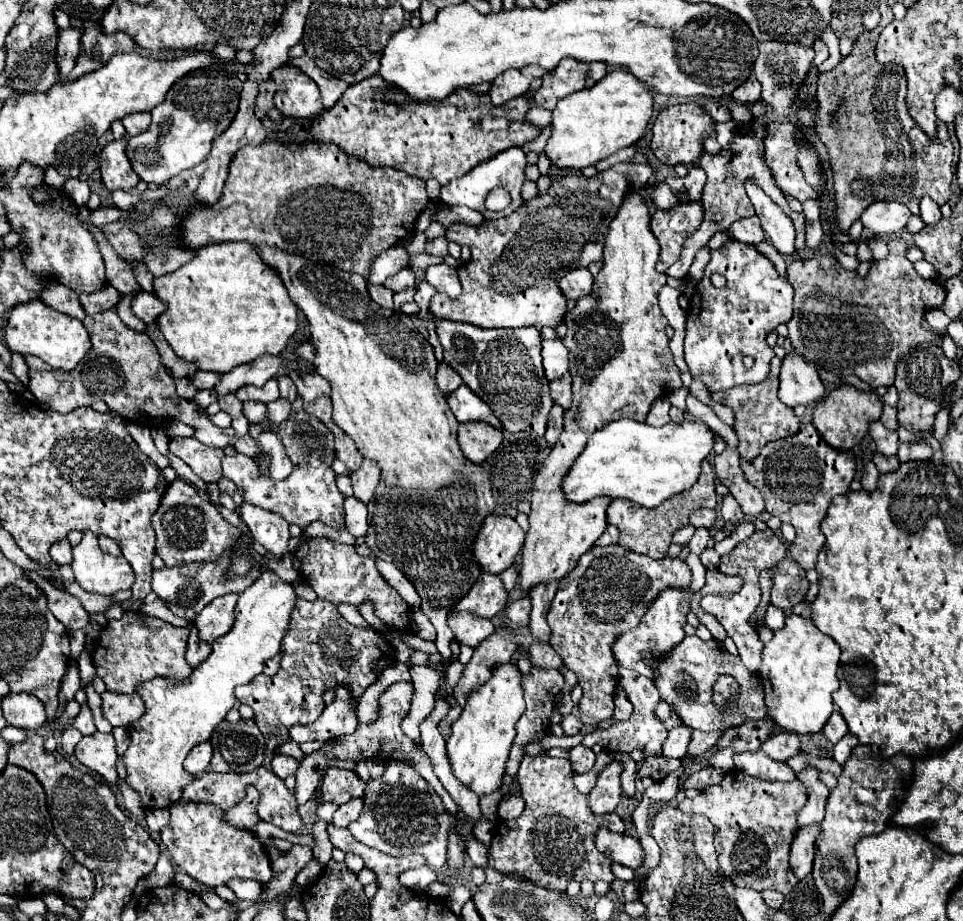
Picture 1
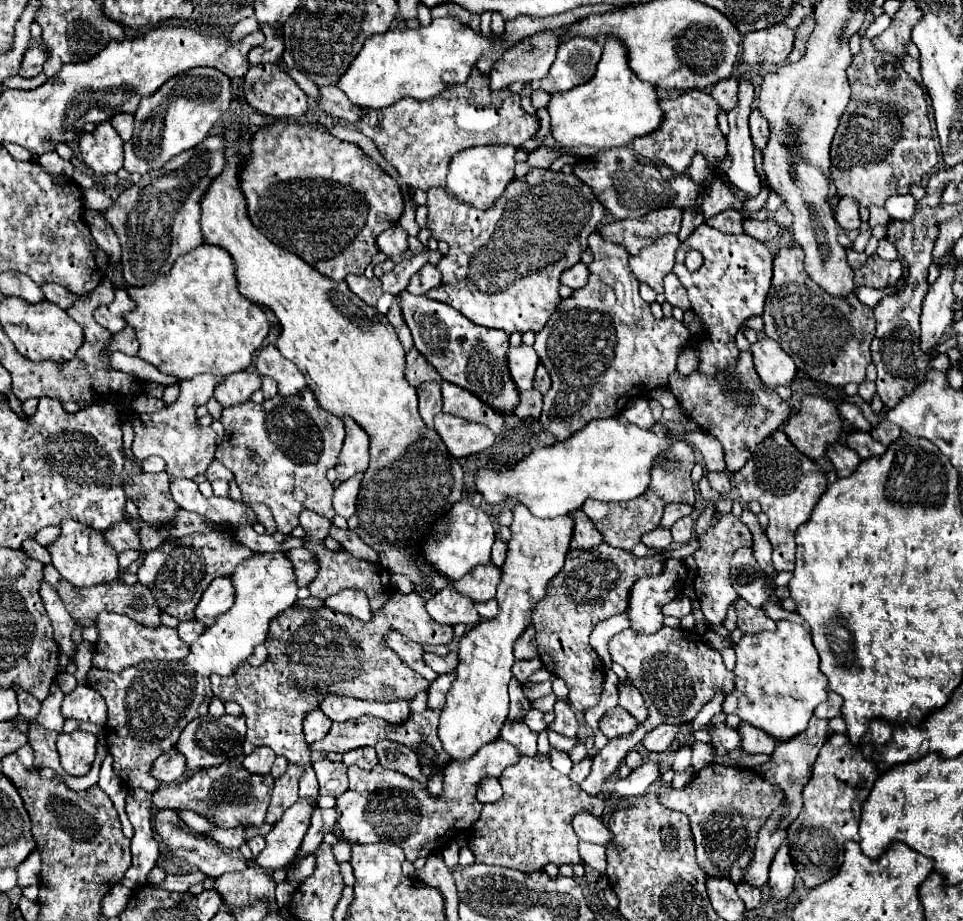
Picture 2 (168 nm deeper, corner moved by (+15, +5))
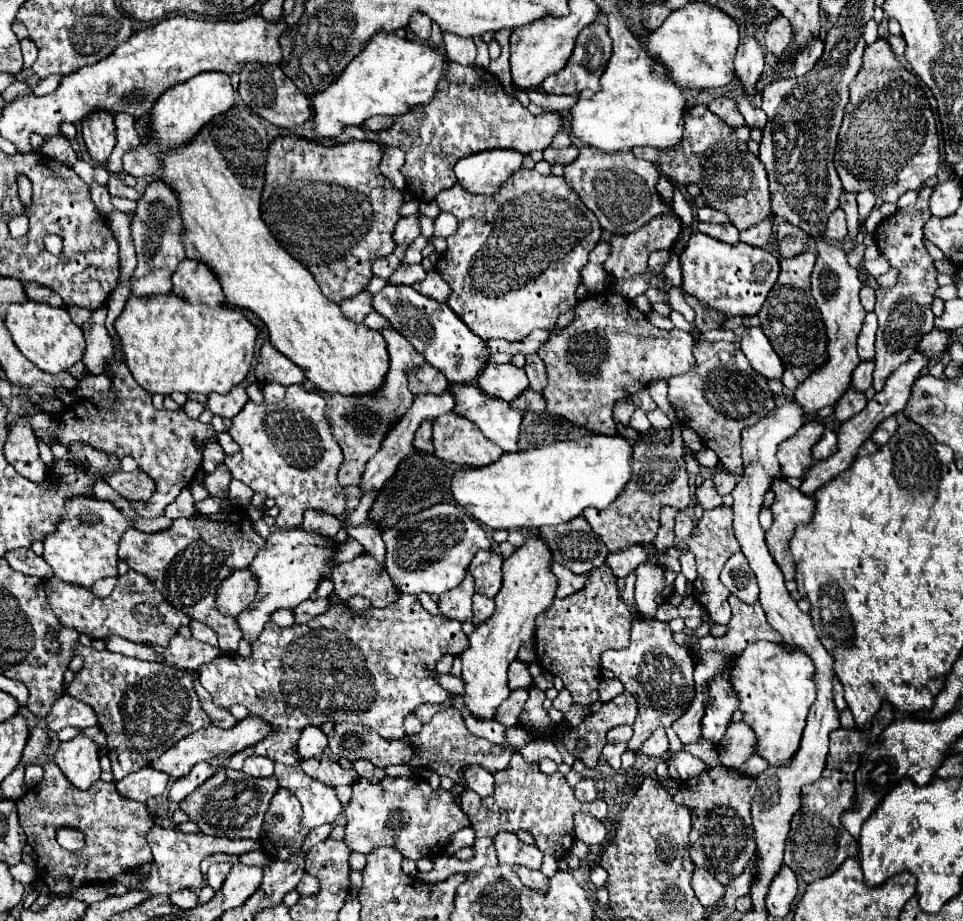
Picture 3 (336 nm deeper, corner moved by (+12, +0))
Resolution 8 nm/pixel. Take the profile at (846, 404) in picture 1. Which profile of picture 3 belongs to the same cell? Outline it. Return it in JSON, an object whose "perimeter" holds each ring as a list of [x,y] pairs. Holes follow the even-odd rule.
{"perimeter":[[[819,420],[807,422],[791,438],[779,444],[777,458],[785,476],[797,476],[797,478],[805,476],[805,472],[813,464],[811,448],[821,440],[823,432],[825,432],[823,422]]]}

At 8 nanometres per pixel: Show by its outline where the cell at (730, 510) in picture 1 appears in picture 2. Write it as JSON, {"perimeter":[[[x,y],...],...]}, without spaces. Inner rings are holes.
{"perimeter":[[[702,477],[700,479],[700,483],[698,483],[698,489],[700,489],[700,495],[702,495],[702,499],[706,499],[706,501],[716,501],[720,495],[710,487],[710,483],[708,483],[708,479],[706,477]]]}

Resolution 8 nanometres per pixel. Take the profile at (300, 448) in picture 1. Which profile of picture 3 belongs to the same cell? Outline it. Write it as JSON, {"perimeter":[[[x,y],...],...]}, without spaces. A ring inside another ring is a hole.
{"perimeter":[[[303,384],[297,386],[289,386],[287,394],[301,394],[301,426],[295,428],[295,424],[291,424],[291,414],[289,408],[281,408],[281,406],[267,406],[263,404],[255,404],[255,402],[247,402],[243,406],[243,410],[231,418],[231,428],[227,430],[231,434],[231,438],[241,446],[241,452],[225,456],[225,466],[231,470],[231,476],[241,480],[243,484],[247,484],[249,488],[253,488],[255,492],[265,494],[267,498],[273,498],[277,508],[279,508],[279,516],[275,518],[275,526],[279,530],[291,530],[291,526],[301,526],[303,524],[303,512],[313,508],[313,510],[323,510],[327,514],[333,516],[341,516],[345,512],[345,492],[337,482],[337,470],[343,462],[343,452],[339,450],[339,444],[335,442],[335,436],[331,434],[331,424],[327,422],[327,404],[325,398],[309,392]]]}

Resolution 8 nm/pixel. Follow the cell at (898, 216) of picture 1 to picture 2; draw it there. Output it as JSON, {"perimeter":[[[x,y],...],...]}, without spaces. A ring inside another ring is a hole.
{"perimeter":[[[842,197],[838,205],[834,207],[834,219],[844,231],[852,231],[860,227],[860,215],[858,215],[858,205],[852,197]]]}

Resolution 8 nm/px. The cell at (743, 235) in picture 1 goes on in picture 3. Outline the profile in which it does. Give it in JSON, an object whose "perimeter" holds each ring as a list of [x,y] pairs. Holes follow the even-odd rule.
{"perimeter":[[[697,222],[695,226],[699,232],[715,238],[715,240],[721,240],[721,242],[727,242],[727,244],[737,244],[739,242],[739,230],[735,228],[735,224],[727,222],[727,224],[707,224],[707,222]]]}

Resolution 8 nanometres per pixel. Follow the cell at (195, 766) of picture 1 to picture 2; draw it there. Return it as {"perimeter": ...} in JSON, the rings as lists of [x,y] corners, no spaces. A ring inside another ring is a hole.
{"perimeter":[[[170,749],[168,753],[162,753],[154,763],[152,763],[152,777],[156,777],[162,785],[170,785],[178,781],[186,773],[184,759],[176,749]]]}

